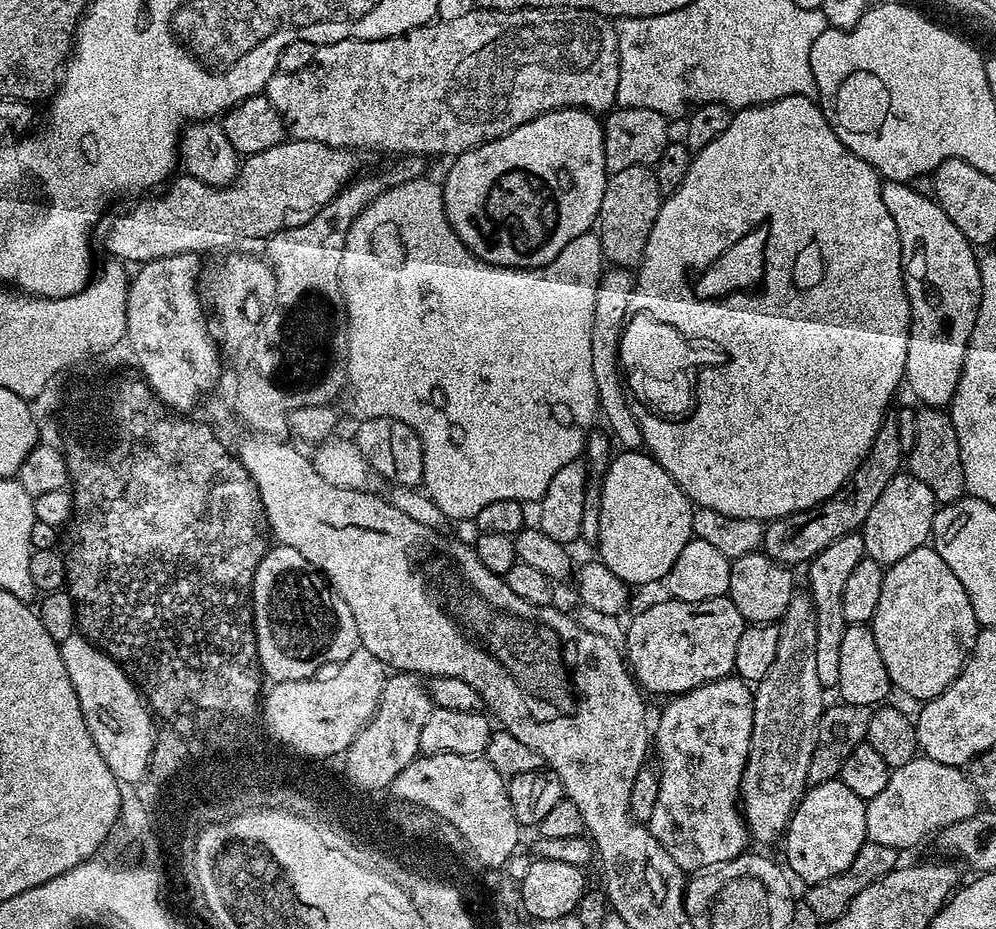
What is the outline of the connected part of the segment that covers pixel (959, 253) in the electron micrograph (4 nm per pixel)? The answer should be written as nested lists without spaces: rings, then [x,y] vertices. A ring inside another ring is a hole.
[[[888,180],[881,187],[882,202],[894,218],[900,239],[900,267],[908,294],[908,353],[906,384],[924,406],[944,406],[956,392],[968,340],[980,309],[980,264],[973,245],[950,222],[931,196],[915,193],[903,180]]]

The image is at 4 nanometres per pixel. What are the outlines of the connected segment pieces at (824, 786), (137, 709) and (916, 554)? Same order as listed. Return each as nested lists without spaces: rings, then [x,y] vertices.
[[[839,778],[811,785],[792,811],[787,831],[782,837],[783,863],[787,871],[797,881],[800,879],[804,886],[826,882],[826,878],[842,874],[850,862],[858,858],[858,850],[862,850],[868,840],[867,809],[866,801],[858,798],[858,794],[854,794],[854,790],[850,790],[850,786],[843,784]]]
[[[79,634],[59,641],[59,646],[62,662],[66,662],[66,674],[70,674],[70,682],[74,682],[74,694],[78,694],[78,706],[82,706],[82,718],[86,718],[94,746],[98,746],[98,754],[106,758],[106,766],[110,766],[116,781],[126,786],[129,779],[136,779],[143,772],[144,760],[147,760],[148,748],[151,748],[151,724],[148,724],[148,718],[144,715],[143,705],[136,699],[131,684],[121,675],[122,665],[103,648],[96,647]]]
[[[930,546],[913,550],[906,558],[887,565],[878,610],[874,610],[870,627],[891,687],[901,688],[917,702],[934,699],[954,682],[968,661],[978,631],[962,582]]]

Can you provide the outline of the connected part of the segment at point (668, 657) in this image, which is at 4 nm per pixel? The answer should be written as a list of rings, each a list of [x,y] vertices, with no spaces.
[[[719,596],[718,598],[710,598],[706,602],[682,602],[671,598],[663,598],[657,604],[652,604],[649,608],[644,608],[632,621],[628,624],[628,652],[626,648],[626,664],[630,669],[637,685],[645,693],[657,692],[663,698],[671,698],[679,696],[681,692],[689,692],[703,684],[709,684],[715,680],[721,680],[724,676],[733,675],[734,672],[734,653],[738,650],[738,638],[742,638],[746,622],[742,618],[742,614],[738,610],[738,606],[734,606],[734,602],[727,596]]]

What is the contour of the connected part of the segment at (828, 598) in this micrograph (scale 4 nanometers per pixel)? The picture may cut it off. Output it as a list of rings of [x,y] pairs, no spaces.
[[[853,534],[846,538],[838,538],[838,542],[830,542],[822,554],[809,560],[806,565],[808,584],[812,605],[816,608],[816,629],[818,630],[818,644],[815,649],[818,682],[826,690],[836,688],[838,682],[838,653],[842,646],[842,634],[845,630],[844,615],[842,614],[842,589],[846,587],[846,578],[858,566],[858,562],[865,559],[863,535]]]

